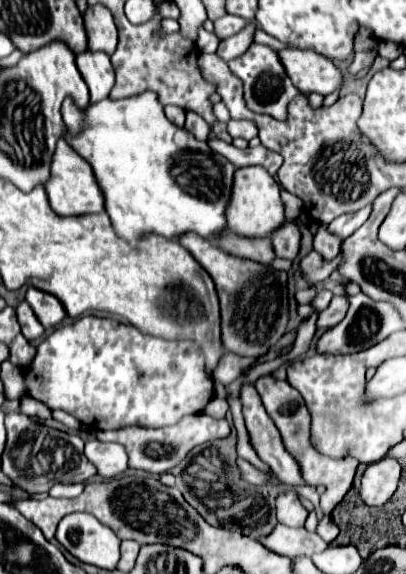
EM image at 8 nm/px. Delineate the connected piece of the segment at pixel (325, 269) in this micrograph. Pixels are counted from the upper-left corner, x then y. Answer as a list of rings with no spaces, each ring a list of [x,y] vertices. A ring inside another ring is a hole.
[[[311,251],[307,257],[301,259],[301,271],[307,283],[313,287],[319,287],[337,267],[343,263],[343,253],[339,253],[335,259],[323,259],[317,251]]]

